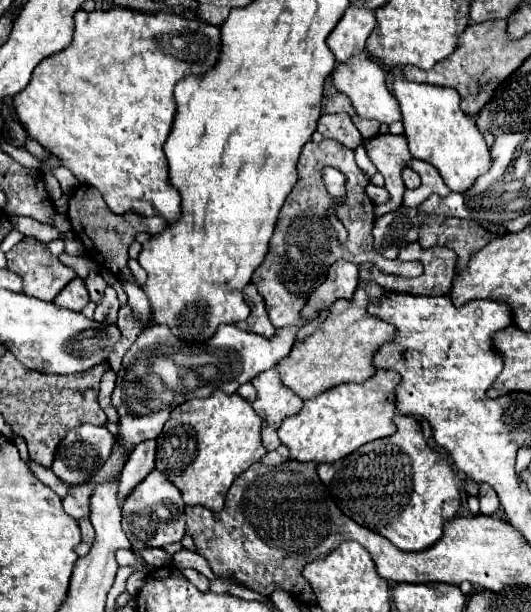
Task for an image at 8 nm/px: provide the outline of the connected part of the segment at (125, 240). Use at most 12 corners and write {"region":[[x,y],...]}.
{"region":[[80,185],[68,219],[88,257],[136,283],[128,245],[160,233],[164,217],[114,215],[100,191]]}

